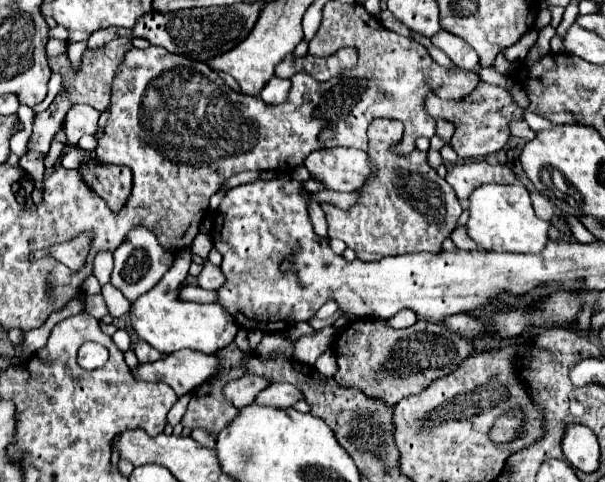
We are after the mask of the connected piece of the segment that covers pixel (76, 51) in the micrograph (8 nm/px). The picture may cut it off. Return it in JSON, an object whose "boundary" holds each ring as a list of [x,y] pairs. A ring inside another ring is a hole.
{"boundary":[[[82,41],[82,43],[68,43],[68,53],[66,55],[68,55],[68,61],[70,61],[70,65],[74,69],[80,67],[84,51],[86,51],[86,41]]]}

